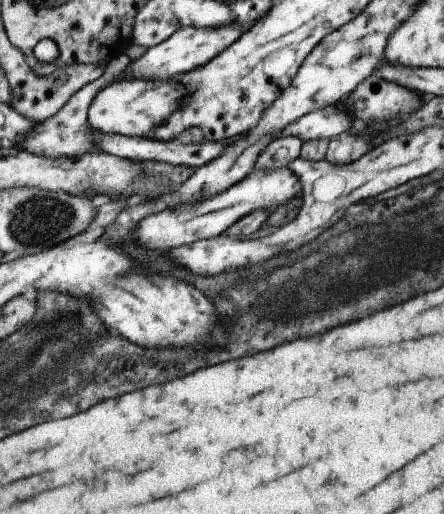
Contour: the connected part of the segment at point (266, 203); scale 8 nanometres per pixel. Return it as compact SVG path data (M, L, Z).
M290 168L266 173L264 170L252 171L223 194L216 194L212 198L195 204L183 204L178 208L170 207L164 211L147 215L134 226L135 239L132 244L137 244L142 249L160 249L160 251L166 252L184 244L220 235L240 218L253 211L270 210L273 212L278 205L286 205L301 193L301 181Z

